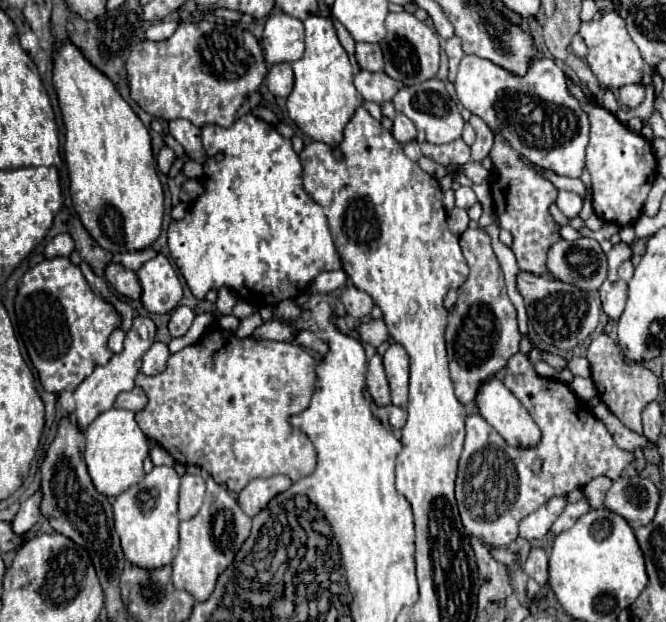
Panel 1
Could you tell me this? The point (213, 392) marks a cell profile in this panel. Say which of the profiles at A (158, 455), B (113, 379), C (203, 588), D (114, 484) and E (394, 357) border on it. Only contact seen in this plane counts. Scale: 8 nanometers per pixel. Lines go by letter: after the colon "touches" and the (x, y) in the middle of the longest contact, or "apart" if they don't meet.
A: touches (167, 451)
B: touches (135, 378)
C: touches (225, 486)
D: touches (139, 426)
E: apart

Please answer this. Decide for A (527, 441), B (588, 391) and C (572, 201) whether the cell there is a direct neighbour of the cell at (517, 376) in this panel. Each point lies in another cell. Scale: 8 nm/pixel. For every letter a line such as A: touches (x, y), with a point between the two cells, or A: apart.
A: touches (527, 413)
B: touches (575, 394)
C: apart

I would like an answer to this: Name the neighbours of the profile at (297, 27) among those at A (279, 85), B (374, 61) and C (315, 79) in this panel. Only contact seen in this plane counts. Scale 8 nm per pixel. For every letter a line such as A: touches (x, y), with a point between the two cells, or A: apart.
A: touches (279, 62)
B: apart
C: touches (304, 44)

